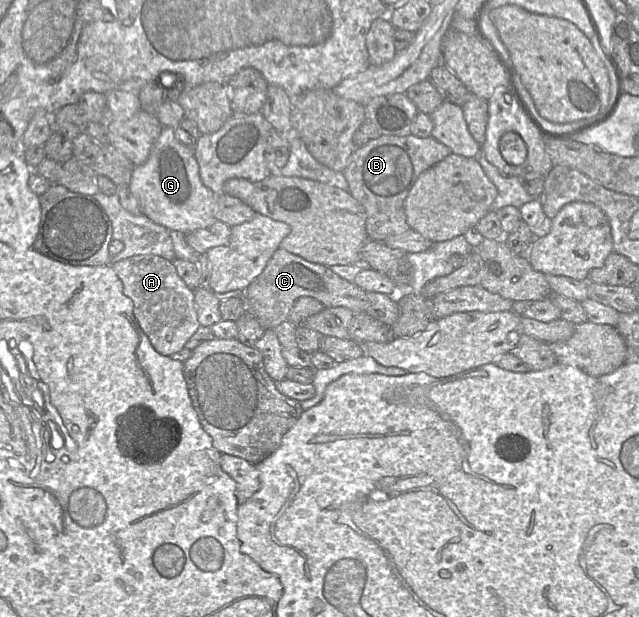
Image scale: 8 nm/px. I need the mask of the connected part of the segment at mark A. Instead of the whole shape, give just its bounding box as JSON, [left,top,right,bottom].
[112,255,200,356]

